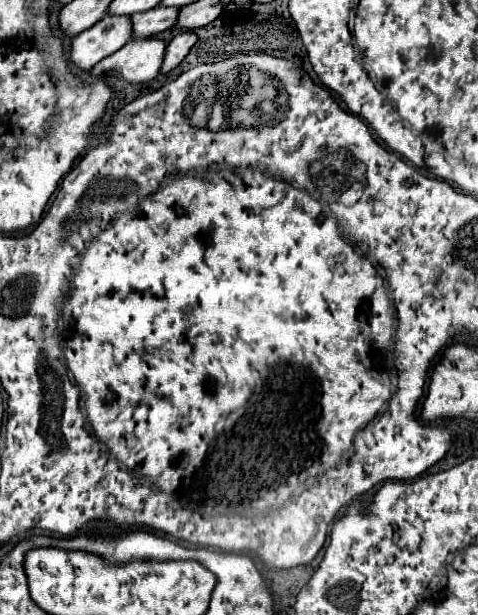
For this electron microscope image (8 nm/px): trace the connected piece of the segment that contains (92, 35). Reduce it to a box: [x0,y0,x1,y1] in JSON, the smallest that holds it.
[70,17,130,71]

